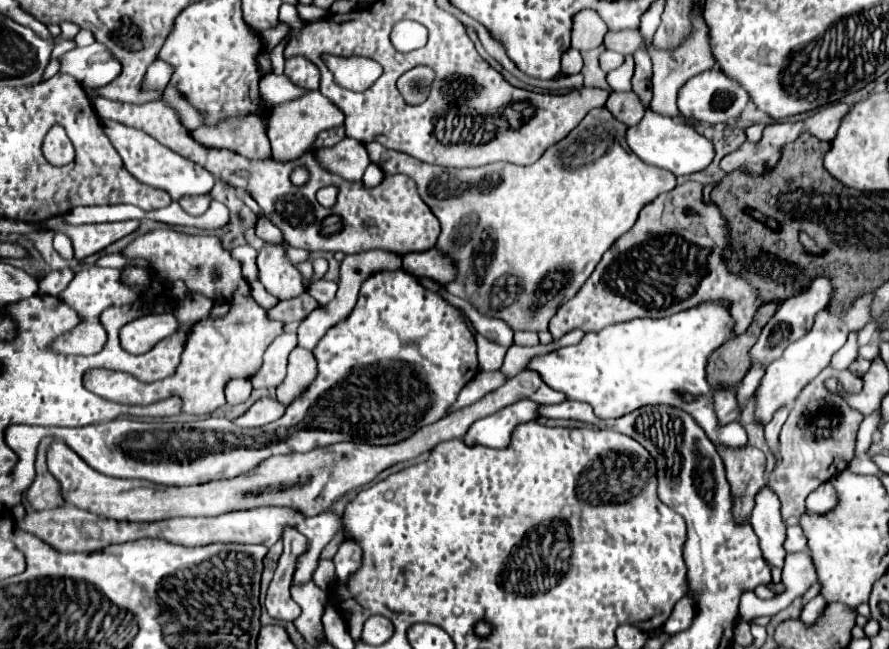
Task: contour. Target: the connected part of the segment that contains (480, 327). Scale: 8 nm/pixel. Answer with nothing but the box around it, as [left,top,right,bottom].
[442,289,514,347]

